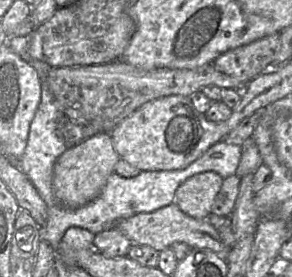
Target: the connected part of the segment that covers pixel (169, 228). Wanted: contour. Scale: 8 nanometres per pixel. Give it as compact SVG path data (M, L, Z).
M175 203L120 220L114 228L123 233L132 243L148 245L159 252L171 248L177 242L183 242L191 248L212 250L225 259L230 250L230 247L221 240L217 230L206 219L198 220L185 214Z

